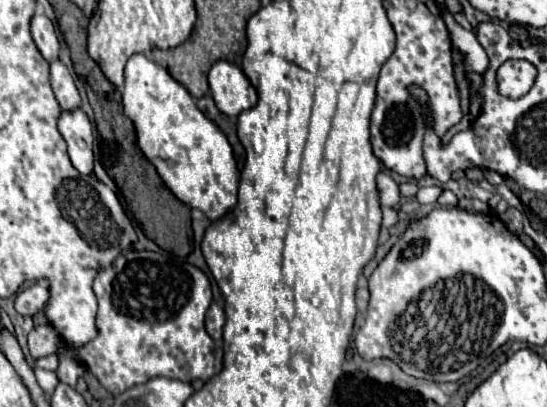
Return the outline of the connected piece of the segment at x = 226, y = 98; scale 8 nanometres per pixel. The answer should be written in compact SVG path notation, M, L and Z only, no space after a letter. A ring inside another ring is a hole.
M216 61L208 73L208 83L216 107L228 117L238 117L240 111L254 107L258 101L256 89L232 63Z

